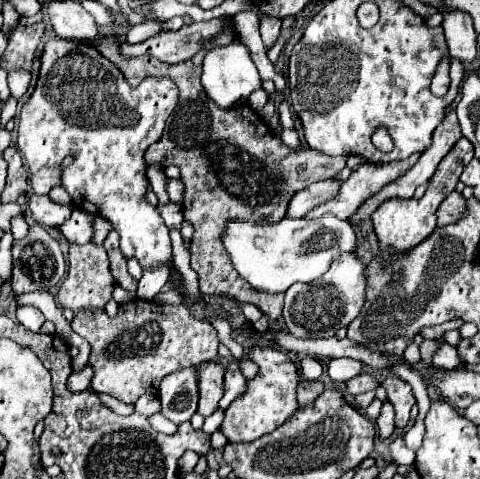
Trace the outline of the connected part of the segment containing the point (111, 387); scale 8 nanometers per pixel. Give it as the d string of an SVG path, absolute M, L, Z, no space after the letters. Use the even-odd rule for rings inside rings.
M145 302L123 304L119 306L119 312L113 320L107 318L103 310L89 314L79 312L73 318L71 328L91 344L89 364L95 370L91 390L105 392L125 404L133 404L147 392L157 394L159 382L167 374L217 358L217 332L207 320L195 318L195 314L182 304L167 304L167 310L163 312L149 310ZM157 332L161 338L159 344Z

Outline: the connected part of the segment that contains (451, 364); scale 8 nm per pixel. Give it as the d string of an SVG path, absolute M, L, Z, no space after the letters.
M451 344L441 346L441 348L435 352L435 356L433 356L433 366L443 368L443 370L451 370L451 368L455 368L457 364L461 364L461 360L459 360L459 356L457 356L455 346L451 346Z

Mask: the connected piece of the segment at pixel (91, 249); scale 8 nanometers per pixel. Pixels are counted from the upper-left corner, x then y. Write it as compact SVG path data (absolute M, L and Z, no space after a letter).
M93 242L83 246L69 244L69 272L57 294L57 302L61 304L61 308L69 308L73 314L77 314L79 310L99 310L113 298L113 288L115 280L109 272L107 252Z

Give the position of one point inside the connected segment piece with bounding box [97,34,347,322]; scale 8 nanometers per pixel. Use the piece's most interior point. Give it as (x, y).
(233, 166)

